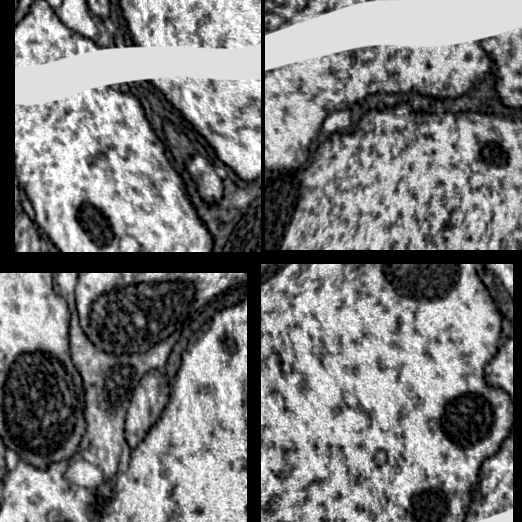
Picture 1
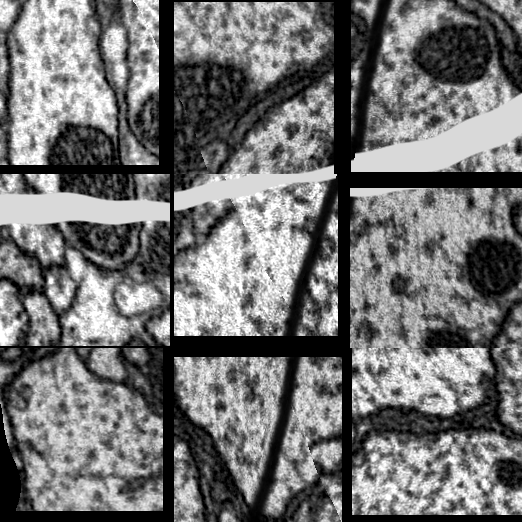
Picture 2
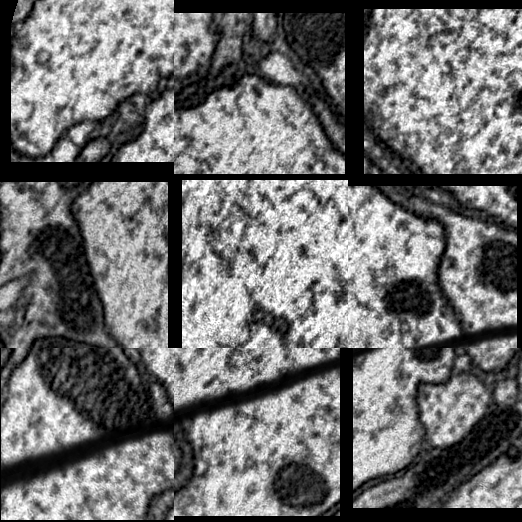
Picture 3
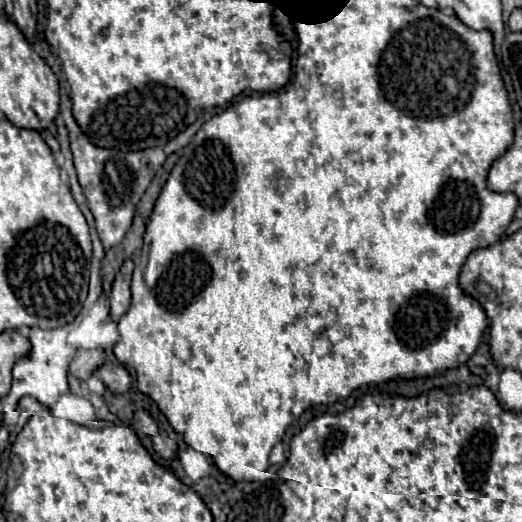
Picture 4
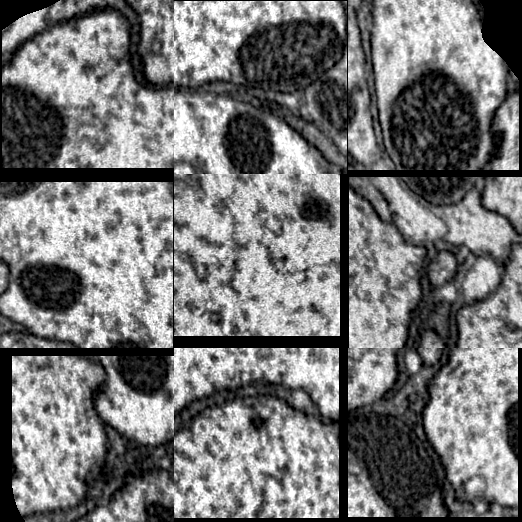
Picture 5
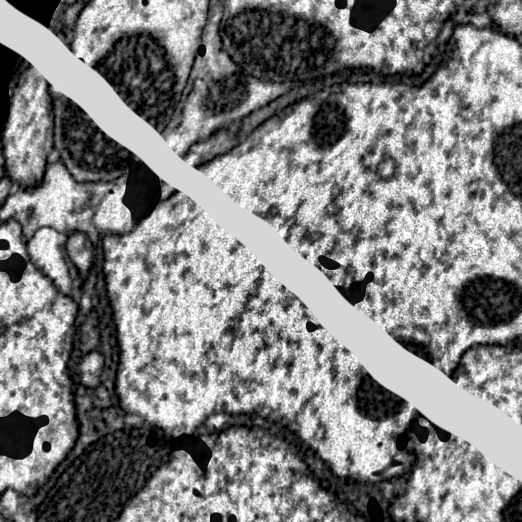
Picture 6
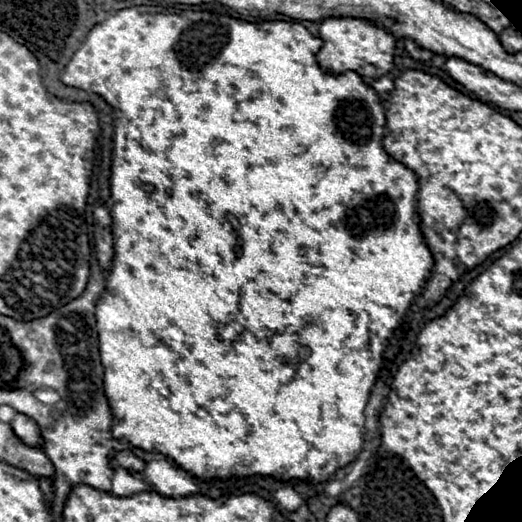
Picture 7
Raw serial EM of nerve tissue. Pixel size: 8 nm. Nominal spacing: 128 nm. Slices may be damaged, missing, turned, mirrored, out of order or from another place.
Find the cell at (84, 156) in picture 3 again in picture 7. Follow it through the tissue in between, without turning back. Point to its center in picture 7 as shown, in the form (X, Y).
(128, 460)

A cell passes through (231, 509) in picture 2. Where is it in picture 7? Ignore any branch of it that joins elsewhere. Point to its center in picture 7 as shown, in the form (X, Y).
(342, 520)

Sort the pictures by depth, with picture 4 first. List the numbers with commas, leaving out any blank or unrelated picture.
4, 5, 6, 1, 2, 7, 3

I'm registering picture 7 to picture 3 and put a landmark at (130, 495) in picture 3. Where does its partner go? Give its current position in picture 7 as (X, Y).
(28, 110)

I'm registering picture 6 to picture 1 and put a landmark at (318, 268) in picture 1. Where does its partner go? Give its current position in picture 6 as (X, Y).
(433, 100)

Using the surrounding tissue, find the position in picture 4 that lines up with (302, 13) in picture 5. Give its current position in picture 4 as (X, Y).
(102, 97)

